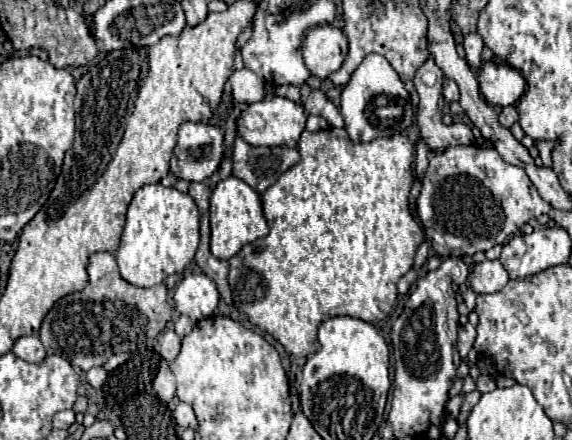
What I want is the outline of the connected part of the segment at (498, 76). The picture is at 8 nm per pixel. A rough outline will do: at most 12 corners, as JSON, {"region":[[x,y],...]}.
{"region":[[484,62],[478,84],[488,104],[516,104],[524,76],[502,62]]}

